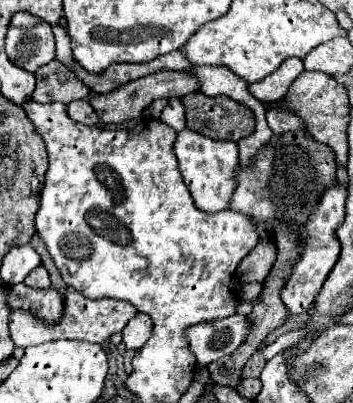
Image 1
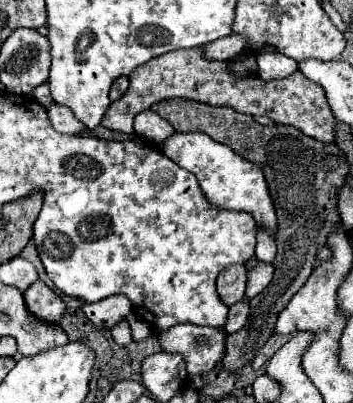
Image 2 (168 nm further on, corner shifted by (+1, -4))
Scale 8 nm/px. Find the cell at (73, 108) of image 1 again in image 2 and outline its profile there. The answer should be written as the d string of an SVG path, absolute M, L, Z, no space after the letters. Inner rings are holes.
M51 105L47 109L49 113L49 119L53 123L53 127L59 131L59 133L69 133L69 135L79 135L81 131L85 131L85 125L81 125L81 121L77 121L73 117L73 111L71 109L65 109L63 105Z

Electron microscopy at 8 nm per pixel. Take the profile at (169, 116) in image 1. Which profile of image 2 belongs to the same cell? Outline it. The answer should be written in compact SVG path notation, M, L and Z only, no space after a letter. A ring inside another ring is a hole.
M143 111L135 117L135 131L151 143L161 143L163 139L173 135L173 127L169 125L169 121L161 119L153 111Z

